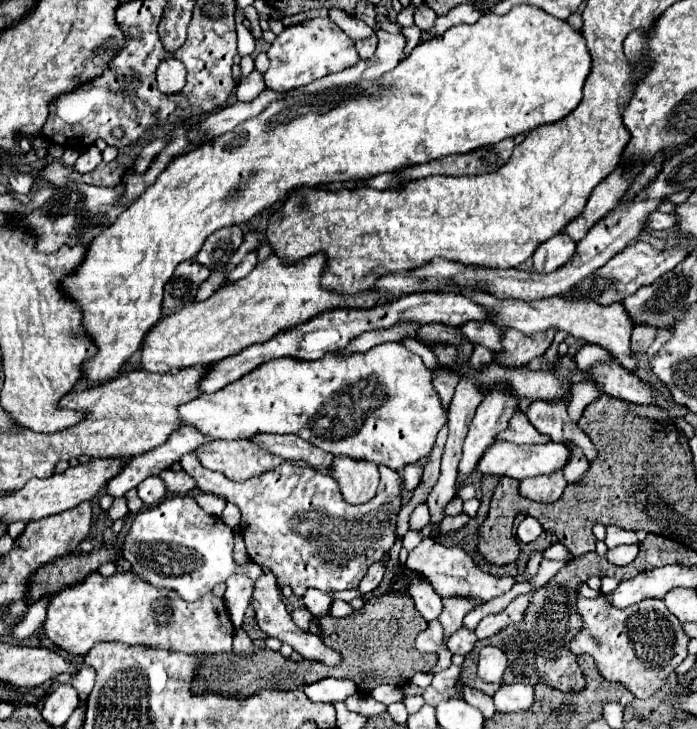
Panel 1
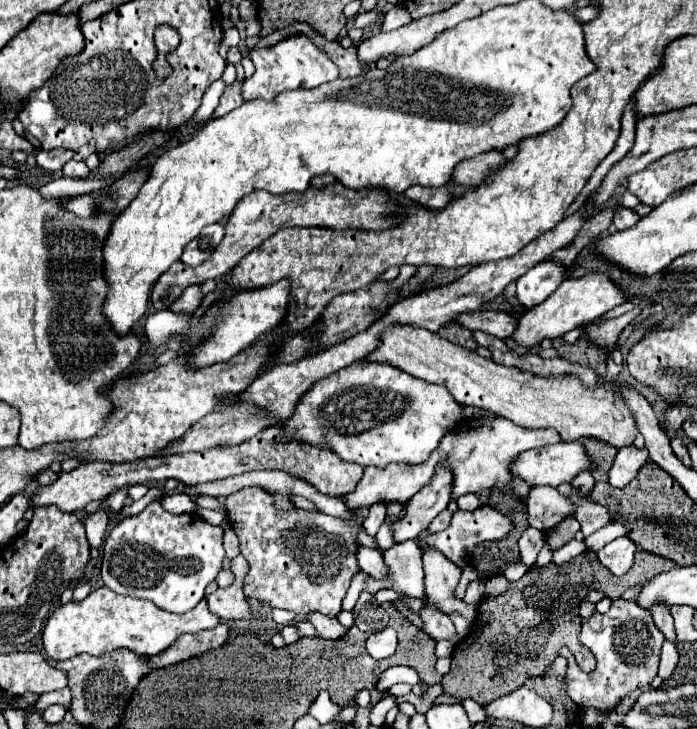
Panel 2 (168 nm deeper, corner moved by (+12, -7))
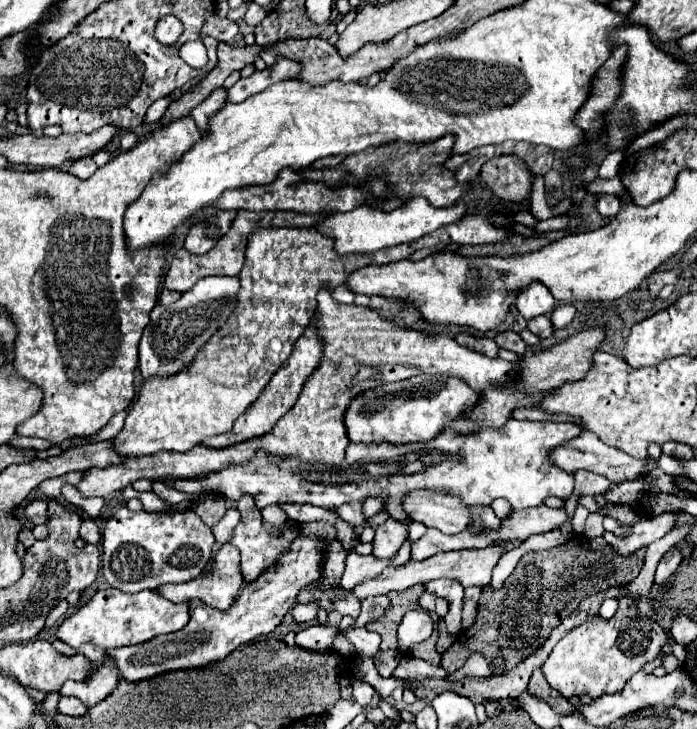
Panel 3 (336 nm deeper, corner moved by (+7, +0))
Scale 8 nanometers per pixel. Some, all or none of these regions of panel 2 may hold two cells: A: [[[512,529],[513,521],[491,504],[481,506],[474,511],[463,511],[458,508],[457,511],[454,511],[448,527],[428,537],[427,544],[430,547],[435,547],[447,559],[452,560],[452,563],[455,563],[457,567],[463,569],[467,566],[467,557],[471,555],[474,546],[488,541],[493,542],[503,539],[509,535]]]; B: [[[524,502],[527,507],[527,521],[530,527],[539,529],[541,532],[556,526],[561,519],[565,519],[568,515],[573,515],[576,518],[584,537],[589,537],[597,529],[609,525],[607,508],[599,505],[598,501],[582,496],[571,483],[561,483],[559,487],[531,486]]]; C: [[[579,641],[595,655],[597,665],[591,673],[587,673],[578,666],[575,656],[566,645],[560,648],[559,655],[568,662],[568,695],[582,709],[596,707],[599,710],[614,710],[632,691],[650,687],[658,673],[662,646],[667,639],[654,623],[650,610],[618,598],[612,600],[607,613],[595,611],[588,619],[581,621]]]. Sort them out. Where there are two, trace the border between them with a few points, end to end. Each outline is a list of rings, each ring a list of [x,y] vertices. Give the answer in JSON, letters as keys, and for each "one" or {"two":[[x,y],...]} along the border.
{"A":"one","B":{"two":[[554,488],[570,499],[573,514]]},"C":"one"}

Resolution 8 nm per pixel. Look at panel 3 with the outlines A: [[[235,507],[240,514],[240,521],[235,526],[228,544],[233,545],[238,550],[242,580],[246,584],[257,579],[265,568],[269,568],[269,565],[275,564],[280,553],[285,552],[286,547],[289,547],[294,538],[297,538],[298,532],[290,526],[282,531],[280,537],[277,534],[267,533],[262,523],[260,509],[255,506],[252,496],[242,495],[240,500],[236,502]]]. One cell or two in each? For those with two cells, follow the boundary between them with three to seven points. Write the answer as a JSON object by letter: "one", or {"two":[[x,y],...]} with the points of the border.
{"A":"one"}

